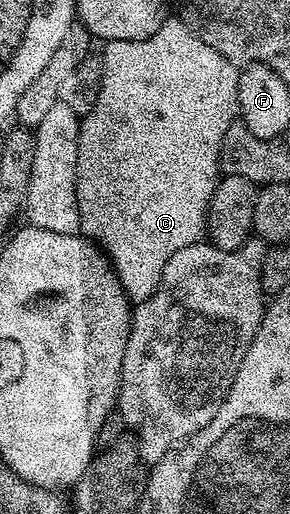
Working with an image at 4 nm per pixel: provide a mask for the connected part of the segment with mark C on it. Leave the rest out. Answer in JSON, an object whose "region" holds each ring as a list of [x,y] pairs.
{"region":[[[178,17],[164,19],[161,29],[157,29],[157,33],[153,33],[147,39],[130,39],[129,41],[112,39],[104,47],[107,48],[101,52],[103,76],[101,77],[101,89],[97,93],[97,105],[93,105],[88,115],[82,116],[79,125],[77,177],[75,178],[79,231],[88,240],[94,241],[102,248],[113,268],[115,278],[119,280],[119,286],[123,288],[128,300],[138,305],[144,303],[159,288],[159,282],[163,279],[163,270],[169,257],[173,257],[173,253],[181,253],[181,249],[200,242],[204,238],[207,230],[207,206],[221,178],[219,150],[229,125],[236,122],[239,113],[239,98],[237,97],[239,71],[236,64],[228,61],[221,53],[217,53],[217,49],[205,45],[205,41],[198,39]]]}

